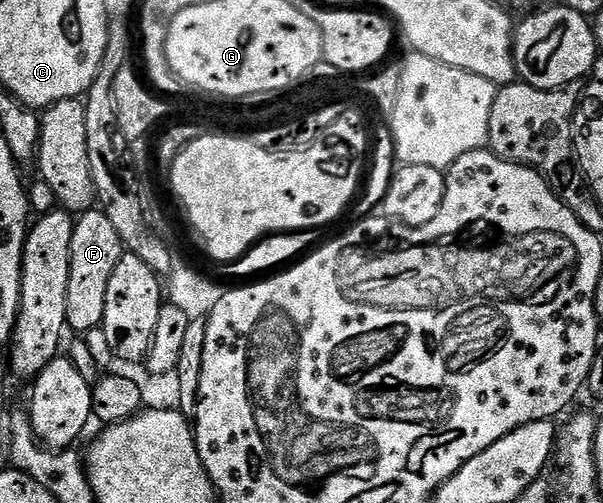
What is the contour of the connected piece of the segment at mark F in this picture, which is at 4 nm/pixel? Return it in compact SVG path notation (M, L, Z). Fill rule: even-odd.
M93 208L75 219L70 240L70 288L66 288L66 320L69 331L77 330L80 336L104 325L106 288L110 276L118 268L118 260L126 253L118 231L99 208Z

